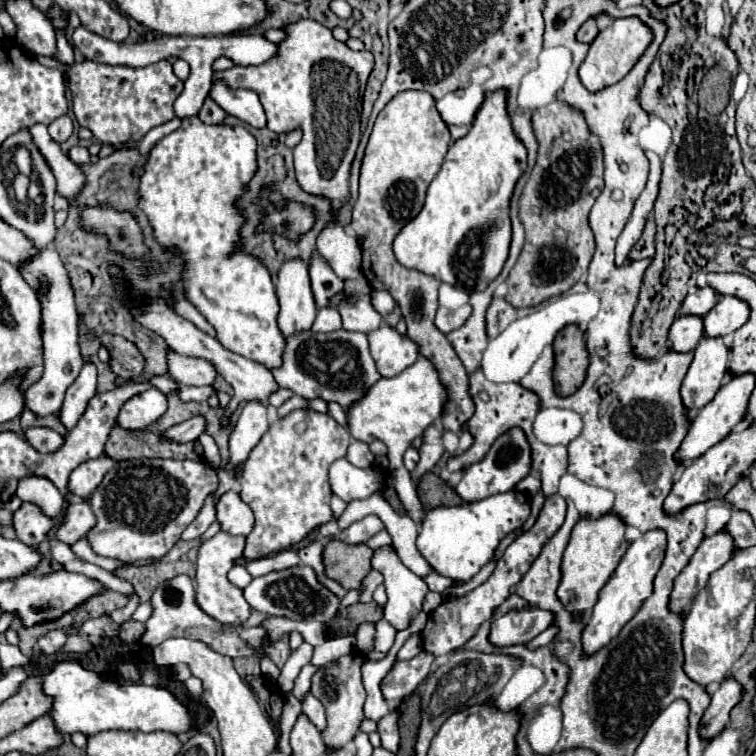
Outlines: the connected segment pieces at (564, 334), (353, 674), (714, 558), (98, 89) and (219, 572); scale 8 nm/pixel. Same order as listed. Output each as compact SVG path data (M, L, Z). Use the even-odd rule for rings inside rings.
M570 324L554 338L552 380L558 396L574 394L586 378L588 352L582 336L584 332L576 324Z
M348 654L348 656L338 658L332 668L316 672L312 678L312 694L324 704L324 710L326 710L328 724L322 730L322 740L328 750L338 750L344 744L348 744L352 736L356 734L360 722L364 720L362 706L366 700L366 692L364 692L362 674L360 674L362 662L364 658L358 658L358 654Z
M718 532L712 538L704 538L690 562L674 580L674 590L670 594L670 612L682 614L692 604L694 596L708 584L714 570L722 568L734 552L734 540L728 532Z
M160 60L144 68L80 62L70 72L72 110L82 128L88 128L102 144L122 144L126 140L142 140L148 130L174 118L172 104L182 92L182 80L172 72L168 60Z
M220 530L216 536L210 540L202 542L198 550L198 560L196 560L196 604L212 616L214 620L218 618L248 618L250 616L250 606L242 596L242 590L232 586L226 578L228 570L234 566L234 562L242 556L246 544L246 536L232 536L224 530Z

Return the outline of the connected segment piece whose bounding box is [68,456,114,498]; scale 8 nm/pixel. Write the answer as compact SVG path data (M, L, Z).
M100 456L96 460L88 460L84 462L82 466L78 466L72 474L70 474L70 490L76 494L76 496L82 496L82 498L90 498L92 492L98 488L100 480L106 476L106 472L114 466L114 460L112 458L106 458L106 456Z

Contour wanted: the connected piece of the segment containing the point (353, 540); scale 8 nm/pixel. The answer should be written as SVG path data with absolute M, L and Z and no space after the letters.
M366 516L366 518L354 522L352 526L348 526L346 530L342 530L338 534L338 540L346 542L346 544L362 544L368 538L372 538L376 532L380 532L382 528L384 528L384 524L378 516Z

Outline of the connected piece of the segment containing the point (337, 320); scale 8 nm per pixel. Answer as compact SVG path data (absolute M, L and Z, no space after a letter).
M334 306L318 310L318 316L316 316L314 326L312 326L314 332L334 332L340 328L342 328L342 318Z

